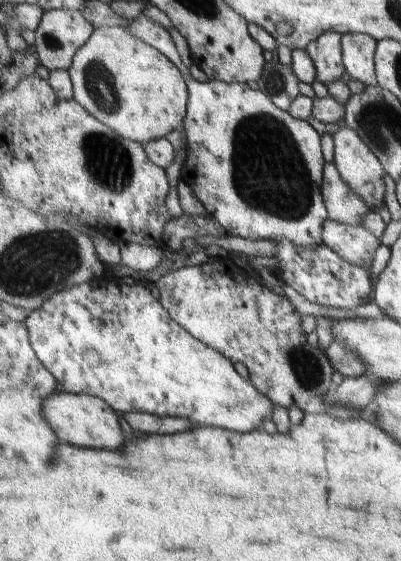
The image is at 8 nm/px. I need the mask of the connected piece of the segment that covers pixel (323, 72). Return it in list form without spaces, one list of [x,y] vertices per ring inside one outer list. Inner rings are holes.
[[[328,32],[318,37],[306,48],[315,63],[317,81],[323,85],[337,82],[343,78],[346,66],[343,62],[341,33]]]

